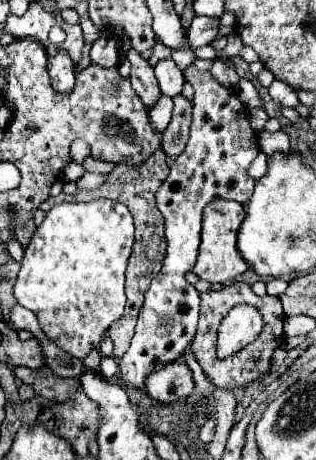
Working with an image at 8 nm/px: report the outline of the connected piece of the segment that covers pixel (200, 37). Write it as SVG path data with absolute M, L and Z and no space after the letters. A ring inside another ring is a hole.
M194 17L190 29L188 29L188 39L190 47L198 49L204 45L210 45L220 33L220 19L218 17Z

